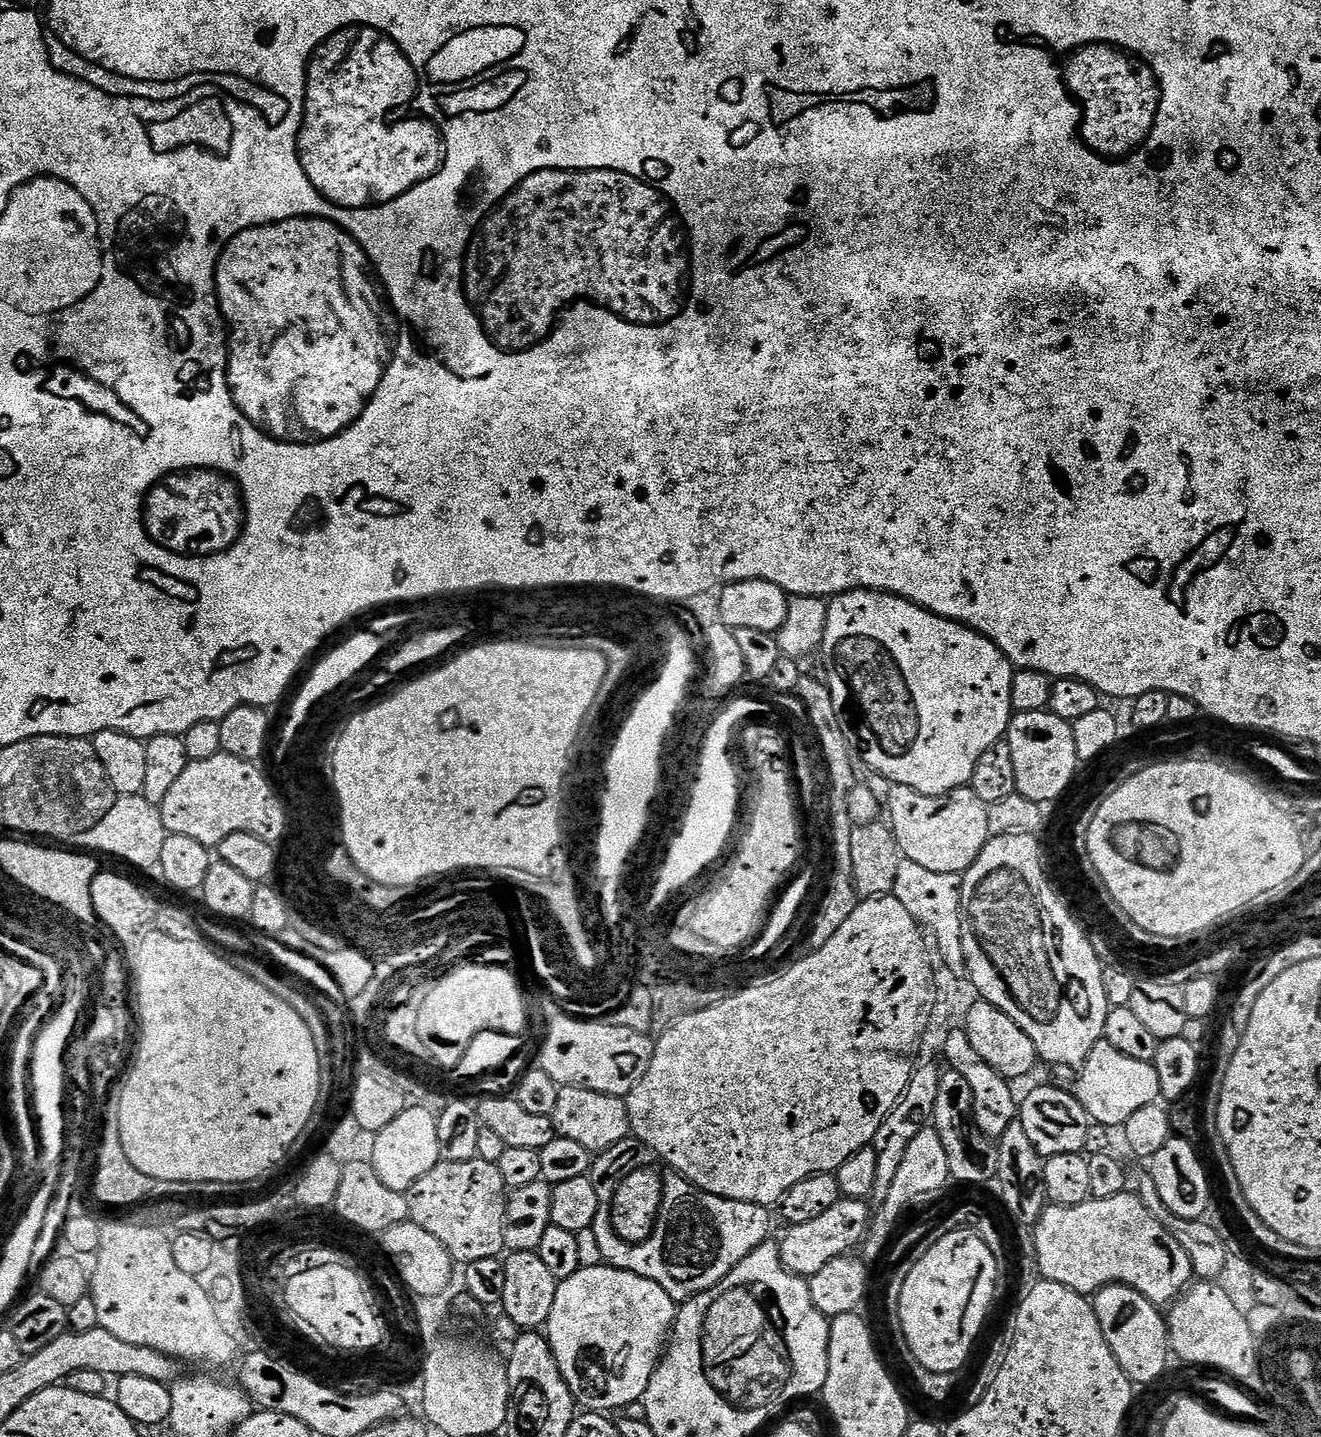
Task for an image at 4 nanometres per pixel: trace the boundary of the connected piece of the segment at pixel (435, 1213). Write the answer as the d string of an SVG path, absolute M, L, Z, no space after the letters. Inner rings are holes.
M441 1159L404 1193L404 1201L408 1207L408 1220L411 1223L422 1226L426 1234L432 1234L447 1250L453 1261L465 1264L474 1262L478 1258L490 1258L496 1256L502 1248L502 1234L500 1223L502 1222L502 1210L506 1189L502 1182L502 1174L498 1174L495 1163L491 1159L467 1160L466 1162L454 1162Z

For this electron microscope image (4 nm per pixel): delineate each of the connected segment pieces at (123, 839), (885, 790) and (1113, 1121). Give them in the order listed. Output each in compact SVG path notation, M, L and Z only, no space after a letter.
M142 794L117 795L105 816L93 828L74 837L74 844L80 850L91 850L93 853L105 852L108 856L117 856L118 859L125 860L136 868L155 869L160 862L160 851L165 835L164 823L157 805L146 802Z
M883 778L875 781L875 795L879 797L879 807L883 815L888 815L887 827L892 829L899 855L905 861L917 863L936 874L963 874L978 858L978 854L988 843L988 804L970 786L955 788L946 794L931 796L916 792L910 786L902 786L893 780Z
M1103 1038L1092 1047L1084 1063L1079 1065L1079 1072L1074 1095L1089 1117L1107 1128L1123 1125L1130 1114L1161 1099L1156 1068L1152 1064L1138 1062L1138 1058L1126 1058L1122 1050L1114 1050L1114 1046L1107 1044Z

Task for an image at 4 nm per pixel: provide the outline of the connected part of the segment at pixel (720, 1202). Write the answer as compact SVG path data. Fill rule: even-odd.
M635 1138L622 1139L599 1153L591 1161L590 1179L596 1191L596 1213L590 1235L596 1239L596 1248L604 1259L601 1261L662 1286L677 1302L713 1288L737 1262L759 1247L768 1234L767 1207L700 1191Z

